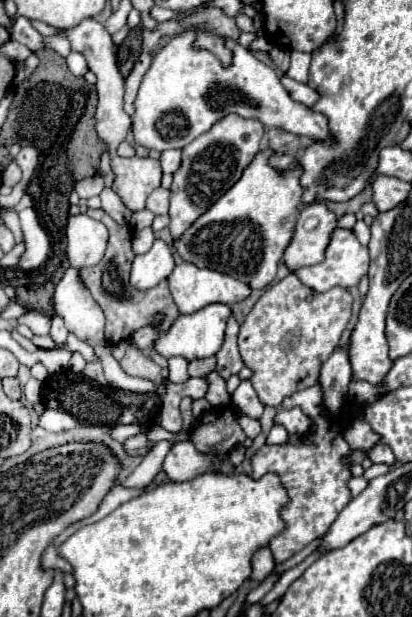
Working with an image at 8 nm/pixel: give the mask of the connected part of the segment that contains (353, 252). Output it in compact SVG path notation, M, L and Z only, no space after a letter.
M335 229L335 235L327 247L327 257L323 263L313 265L313 267L303 267L293 271L307 287L315 291L329 291L331 287L357 287L359 281L367 275L369 271L369 249L363 247L353 231L347 229Z

